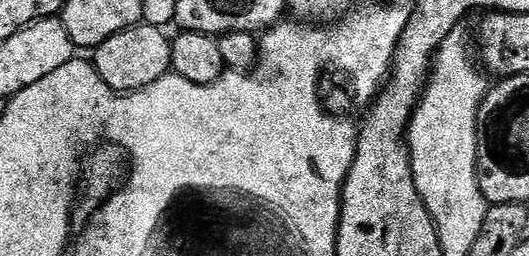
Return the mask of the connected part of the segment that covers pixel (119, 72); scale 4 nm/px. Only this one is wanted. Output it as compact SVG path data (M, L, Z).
M143 23L120 31L112 35L112 39L100 43L92 53L92 64L100 79L104 79L104 83L108 83L108 87L118 93L135 93L138 89L148 87L156 79L165 77L172 69L172 41L169 36L166 38L162 33L165 32L159 26Z

